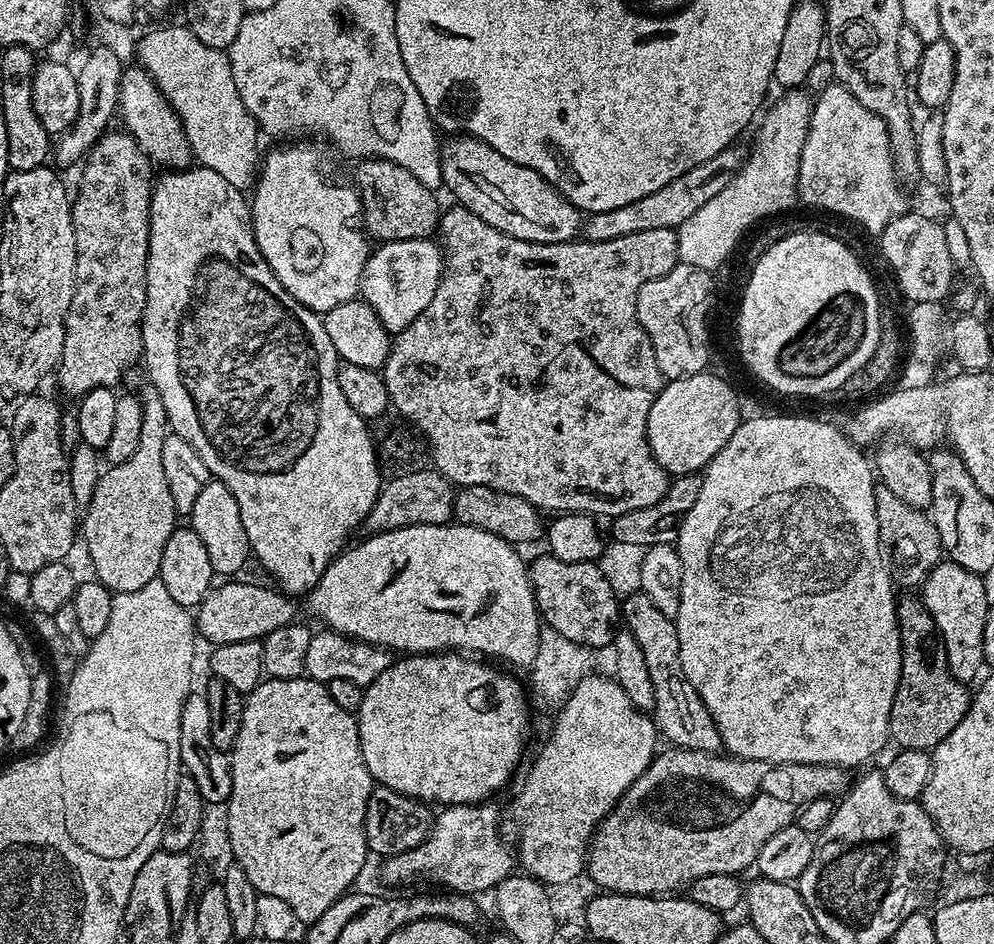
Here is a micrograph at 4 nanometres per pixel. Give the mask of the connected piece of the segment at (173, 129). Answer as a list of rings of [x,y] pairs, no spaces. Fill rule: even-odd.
[[[142,68],[127,69],[123,78],[120,80],[119,100],[120,106],[118,114],[122,118],[123,127],[128,134],[133,136],[140,149],[147,154],[149,160],[155,165],[162,165],[162,168],[168,170],[183,170],[191,165],[193,161],[193,152],[189,146],[185,130],[180,122],[179,117],[175,113],[171,104],[165,99],[163,93],[159,90],[150,75]]]

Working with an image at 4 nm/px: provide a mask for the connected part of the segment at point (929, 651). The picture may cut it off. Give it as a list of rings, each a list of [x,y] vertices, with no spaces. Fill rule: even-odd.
[[[901,595],[896,602],[896,617],[900,626],[900,649],[902,650],[902,674],[898,682],[898,690],[894,698],[894,706],[890,710],[891,739],[900,743],[901,749],[922,748],[931,750],[962,722],[970,703],[970,688],[965,681],[954,678],[950,674],[950,666],[946,662],[946,650],[940,643],[940,633],[936,631],[934,618],[926,610],[923,599],[919,595]]]

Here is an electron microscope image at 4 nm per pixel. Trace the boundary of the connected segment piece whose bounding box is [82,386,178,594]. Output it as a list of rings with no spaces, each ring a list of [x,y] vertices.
[[[148,386],[145,389],[145,392],[139,393],[144,409],[138,450],[134,450],[134,455],[126,458],[126,462],[113,464],[101,471],[98,486],[94,486],[94,494],[82,512],[82,539],[90,548],[96,579],[101,580],[114,594],[138,590],[138,586],[146,586],[146,582],[159,577],[162,550],[166,550],[166,542],[170,542],[170,534],[178,526],[174,498],[170,498],[170,486],[162,470],[162,446],[170,435],[166,406],[162,406],[162,398],[158,398],[155,388]]]

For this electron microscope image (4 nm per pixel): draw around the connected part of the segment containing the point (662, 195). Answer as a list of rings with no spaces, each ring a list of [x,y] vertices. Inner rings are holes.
[[[733,146],[714,154],[710,162],[702,162],[702,166],[694,166],[694,170],[686,170],[682,178],[674,178],[674,182],[666,182],[662,190],[654,190],[654,194],[646,194],[646,198],[638,198],[638,202],[629,202],[627,206],[618,206],[618,210],[602,210],[591,213],[583,221],[583,239],[590,242],[610,242],[610,238],[626,238],[626,234],[642,234],[642,230],[660,230],[662,228],[679,228],[690,214],[698,214],[710,198],[714,198],[717,189],[735,176],[742,163],[739,147]]]

